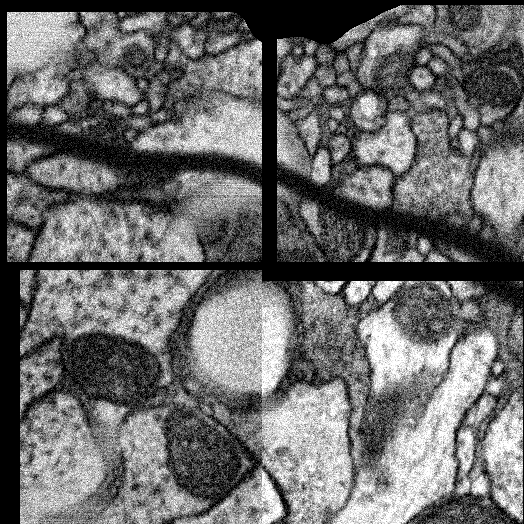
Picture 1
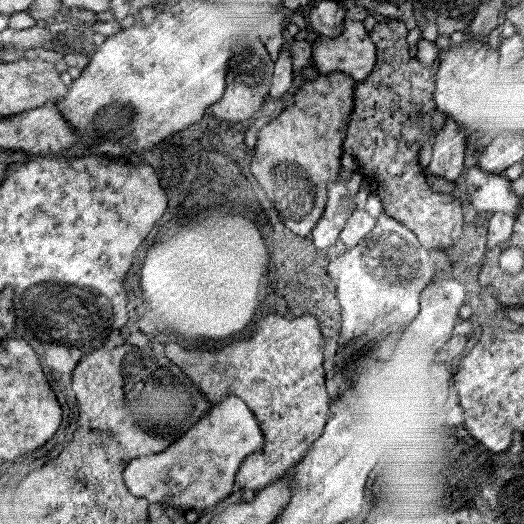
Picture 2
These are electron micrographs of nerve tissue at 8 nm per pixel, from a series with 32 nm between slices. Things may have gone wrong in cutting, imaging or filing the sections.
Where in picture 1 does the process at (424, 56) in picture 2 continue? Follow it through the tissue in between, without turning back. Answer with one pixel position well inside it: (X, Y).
(468, 142)

